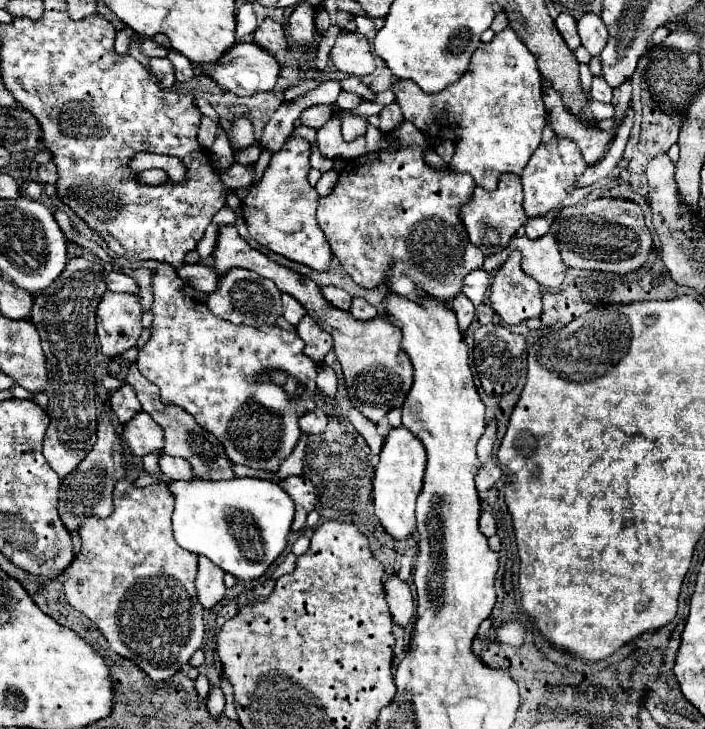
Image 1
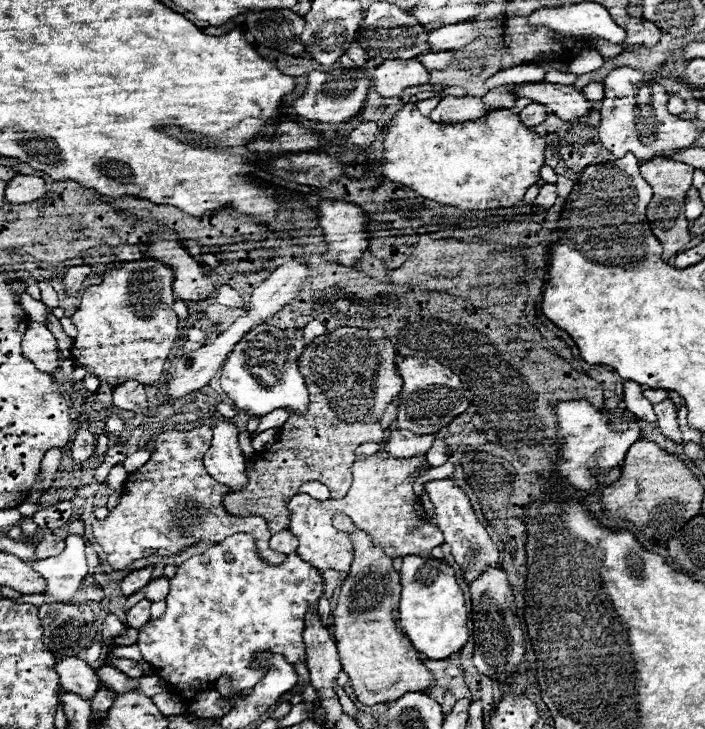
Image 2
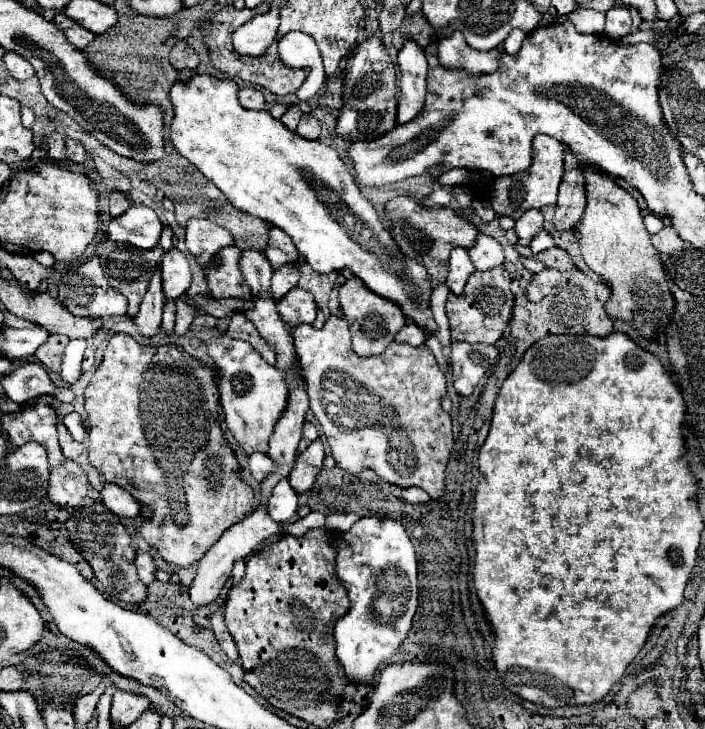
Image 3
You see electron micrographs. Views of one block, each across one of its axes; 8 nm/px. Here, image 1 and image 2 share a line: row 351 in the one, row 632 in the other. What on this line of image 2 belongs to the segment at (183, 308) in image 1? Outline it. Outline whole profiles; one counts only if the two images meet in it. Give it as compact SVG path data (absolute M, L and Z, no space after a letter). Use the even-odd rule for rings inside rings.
M234 534L212 546L204 554L192 556L178 566L174 578L170 578L168 610L162 618L146 622L138 632L138 646L142 658L152 664L166 682L186 688L192 694L178 694L182 700L190 702L198 692L214 688L216 680L226 674L236 690L252 688L258 678L264 676L262 670L250 668L250 660L260 650L272 650L284 654L288 662L304 660L302 634L306 628L306 610L316 608L322 596L322 578L314 566L304 562L298 554L288 554L282 566L264 564L256 552L254 538L250 534Z

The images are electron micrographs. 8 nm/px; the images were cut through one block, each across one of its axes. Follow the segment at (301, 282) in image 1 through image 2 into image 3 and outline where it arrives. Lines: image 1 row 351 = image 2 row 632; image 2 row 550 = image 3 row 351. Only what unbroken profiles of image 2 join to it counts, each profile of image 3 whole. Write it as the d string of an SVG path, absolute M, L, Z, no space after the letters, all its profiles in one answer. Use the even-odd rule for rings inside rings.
M350 278L346 280L346 284L340 288L340 310L342 316L346 318L348 326L350 326L350 334L352 334L352 350L358 356L378 356L386 350L386 346L394 340L396 332L406 324L402 322L402 310L398 310L398 306L394 306L394 302L382 302L382 298L376 298L376 294L370 294L370 290L366 290L366 286L362 286L362 282L358 282L358 278Z

